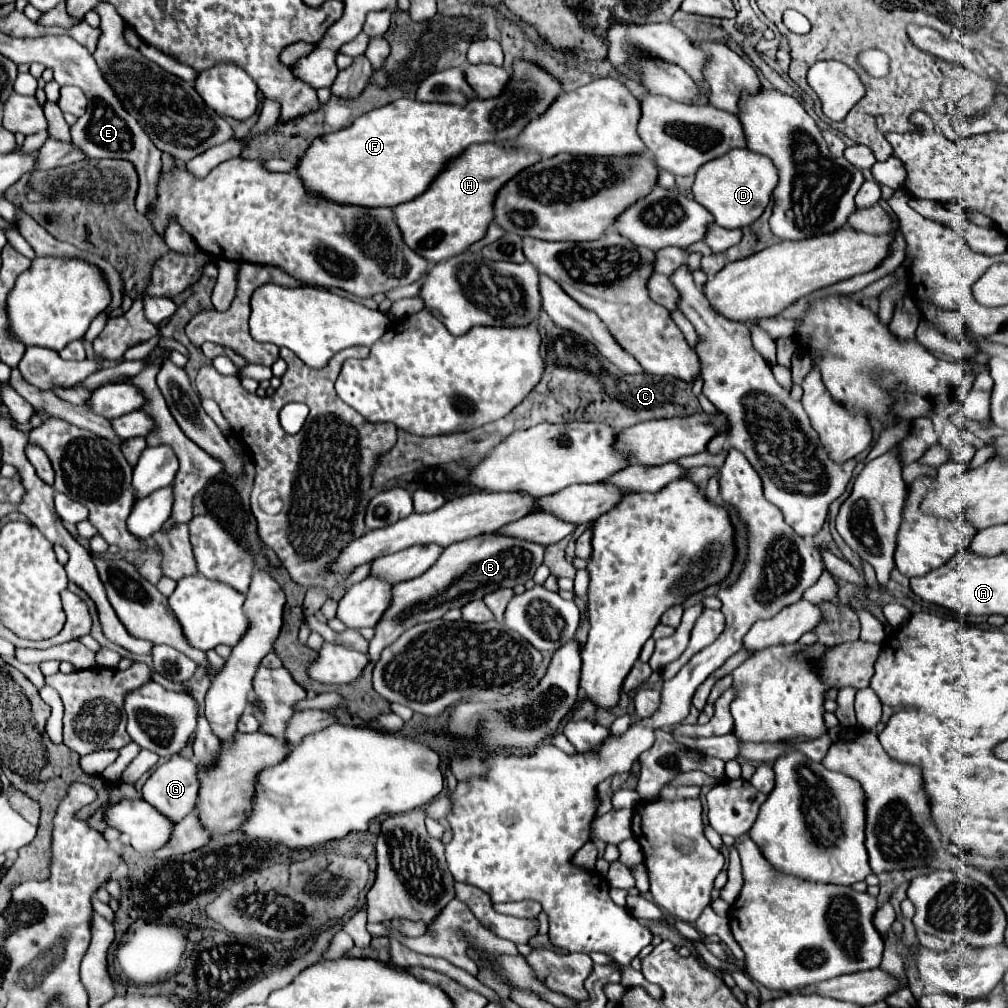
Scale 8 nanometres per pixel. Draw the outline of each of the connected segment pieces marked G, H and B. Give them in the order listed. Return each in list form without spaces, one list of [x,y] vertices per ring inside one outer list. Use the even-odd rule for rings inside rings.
[[[172,755],[166,763],[156,767],[142,787],[144,801],[170,821],[180,821],[196,805],[198,779],[196,763],[180,755]]]
[[[500,143],[470,145],[466,151],[446,163],[446,167],[434,177],[422,195],[394,207],[394,221],[404,243],[432,263],[460,255],[460,251],[466,251],[472,243],[486,235],[486,229],[492,221],[492,199],[496,191],[508,179],[512,179],[516,171],[530,167],[538,159],[540,155],[508,151],[508,147],[500,147]]]
[[[480,535],[476,539],[466,539],[466,541],[448,545],[428,571],[424,571],[416,579],[396,583],[392,587],[390,607],[384,611],[384,615],[374,627],[376,633],[370,641],[368,657],[372,661],[378,661],[384,647],[394,643],[406,629],[418,623],[440,619],[446,611],[454,607],[460,609],[474,599],[484,599],[484,595],[496,589],[516,587],[520,583],[526,583],[528,579],[534,577],[536,569],[542,565],[542,553],[544,553],[544,547],[536,543],[528,543],[512,537],[500,537],[500,535],[484,535],[484,537]],[[514,547],[516,547],[516,559],[514,559]],[[430,573],[446,573],[446,575],[436,575],[434,579],[430,579]],[[430,599],[432,599],[432,609],[416,611],[418,605],[424,605]]]

